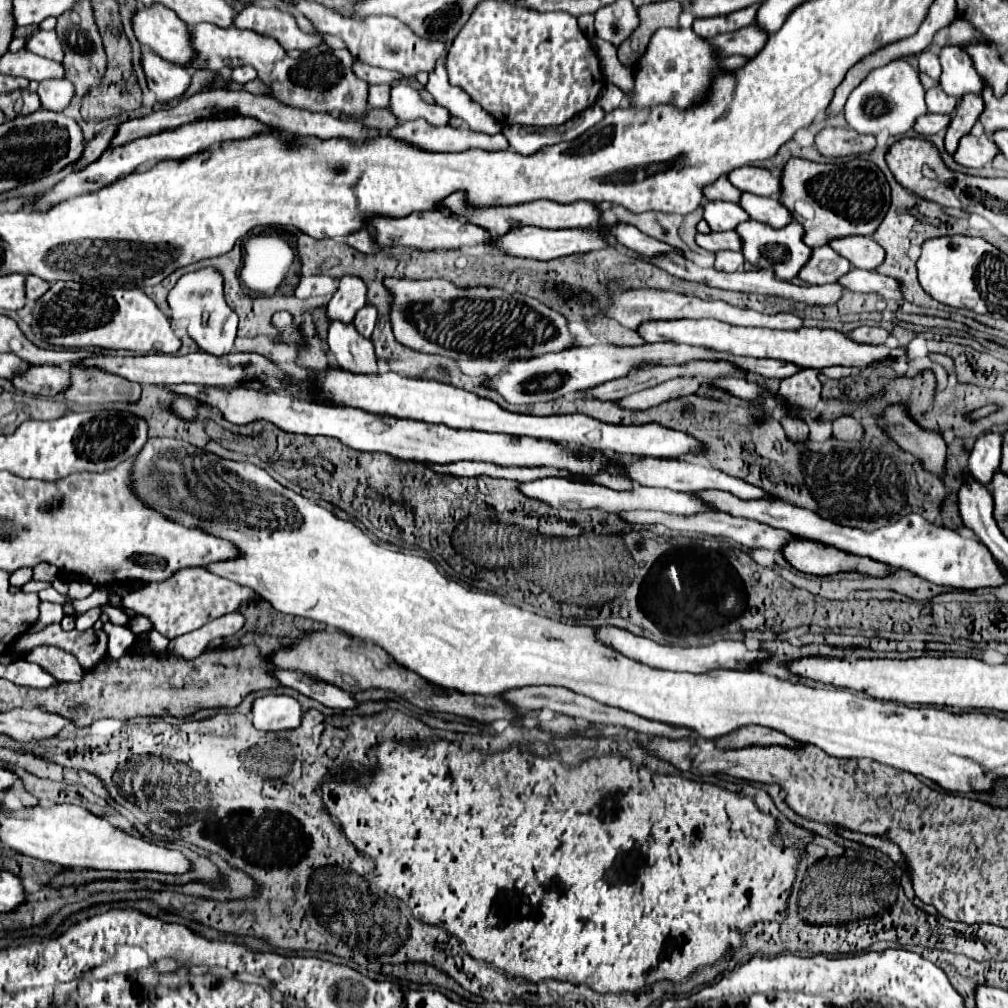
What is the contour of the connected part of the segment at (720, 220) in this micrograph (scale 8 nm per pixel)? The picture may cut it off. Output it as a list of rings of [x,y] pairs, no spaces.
[[[707,202],[703,210],[705,210],[703,218],[713,232],[735,230],[739,222],[749,220],[749,214],[739,204],[733,202]]]

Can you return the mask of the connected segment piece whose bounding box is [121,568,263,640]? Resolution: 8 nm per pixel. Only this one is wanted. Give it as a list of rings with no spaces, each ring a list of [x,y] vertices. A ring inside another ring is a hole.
[[[183,568],[173,578],[169,578],[167,582],[147,584],[147,586],[149,588],[139,590],[139,602],[129,602],[129,594],[127,594],[121,598],[121,606],[127,612],[141,614],[141,616],[149,618],[153,628],[157,632],[161,632],[163,636],[167,636],[169,640],[183,636],[187,632],[193,632],[193,630],[205,626],[207,622],[211,622],[219,616],[235,612],[243,604],[251,604],[251,602],[257,604],[263,600],[251,588],[245,588],[241,584],[227,580],[227,578],[215,576],[213,572],[209,572],[205,568]],[[177,588],[181,588],[181,592],[177,592]],[[193,598],[195,598],[195,602],[189,602]]]

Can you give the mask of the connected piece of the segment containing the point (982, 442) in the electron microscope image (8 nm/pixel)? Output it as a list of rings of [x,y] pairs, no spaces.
[[[985,434],[977,438],[967,466],[971,478],[975,478],[983,486],[989,486],[993,474],[999,470],[999,464],[1001,464],[1001,436]]]

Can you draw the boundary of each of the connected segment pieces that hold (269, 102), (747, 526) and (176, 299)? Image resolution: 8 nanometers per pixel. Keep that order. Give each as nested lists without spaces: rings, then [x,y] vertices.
[[[209,90],[209,92],[199,92],[191,98],[181,100],[177,106],[167,108],[167,110],[157,110],[149,116],[143,118],[133,118],[121,124],[117,136],[113,138],[111,146],[117,144],[127,144],[129,140],[137,140],[141,136],[151,136],[153,132],[163,132],[165,128],[179,128],[181,124],[187,122],[197,122],[197,120],[211,120],[221,112],[235,112],[235,116],[249,116],[255,120],[261,120],[269,126],[281,128],[283,132],[295,134],[295,136],[315,136],[319,140],[331,140],[331,138],[343,138],[343,140],[351,140],[351,142],[365,142],[371,136],[369,128],[363,126],[361,122],[355,120],[339,120],[331,114],[325,112],[309,112],[309,110],[301,110],[301,108],[287,108],[285,104],[281,104],[279,100],[273,100],[271,96],[253,96],[245,90]]]
[[[631,510],[631,512],[617,512],[617,516],[623,518],[627,524],[641,524],[641,526],[663,524],[663,526],[667,526],[671,530],[699,532],[699,534],[709,534],[709,536],[723,536],[723,538],[729,538],[731,542],[747,546],[747,548],[767,548],[767,550],[775,550],[775,552],[779,552],[793,538],[785,530],[777,530],[777,528],[771,528],[767,524],[761,524],[761,522],[755,522],[755,520],[747,520],[747,518],[735,518],[735,516],[729,516],[725,512],[695,512],[693,516],[671,516],[671,514],[663,514],[663,512]]]
[[[207,266],[189,272],[177,280],[167,296],[171,320],[187,320],[187,334],[199,344],[199,348],[213,356],[225,356],[235,352],[237,314],[227,306],[223,294],[223,276],[217,268]]]

